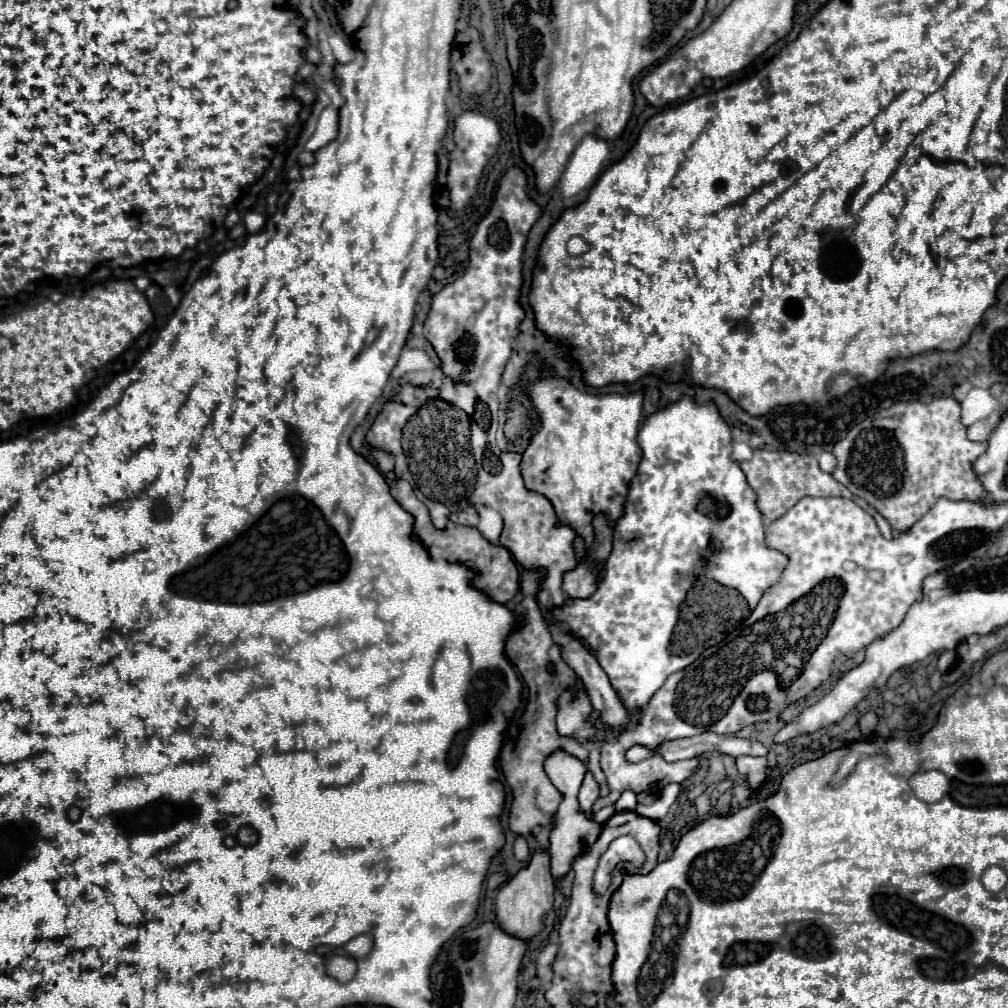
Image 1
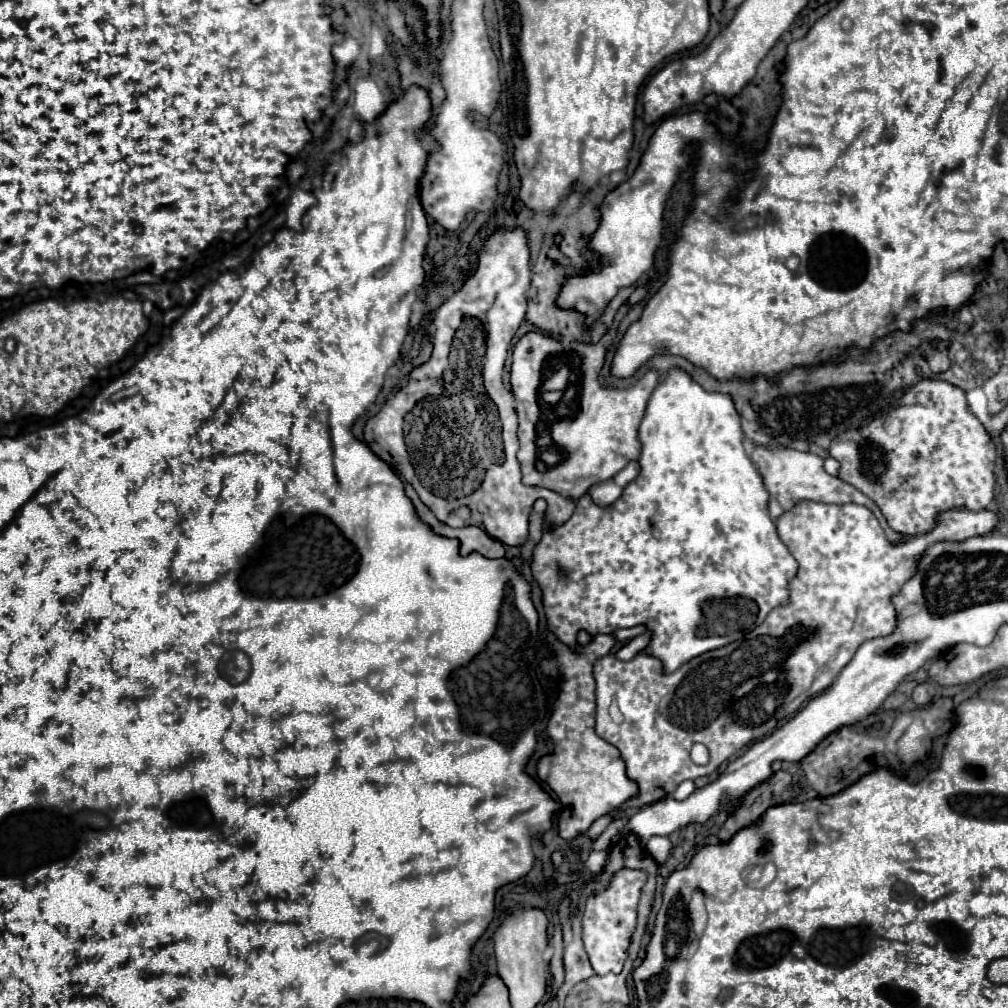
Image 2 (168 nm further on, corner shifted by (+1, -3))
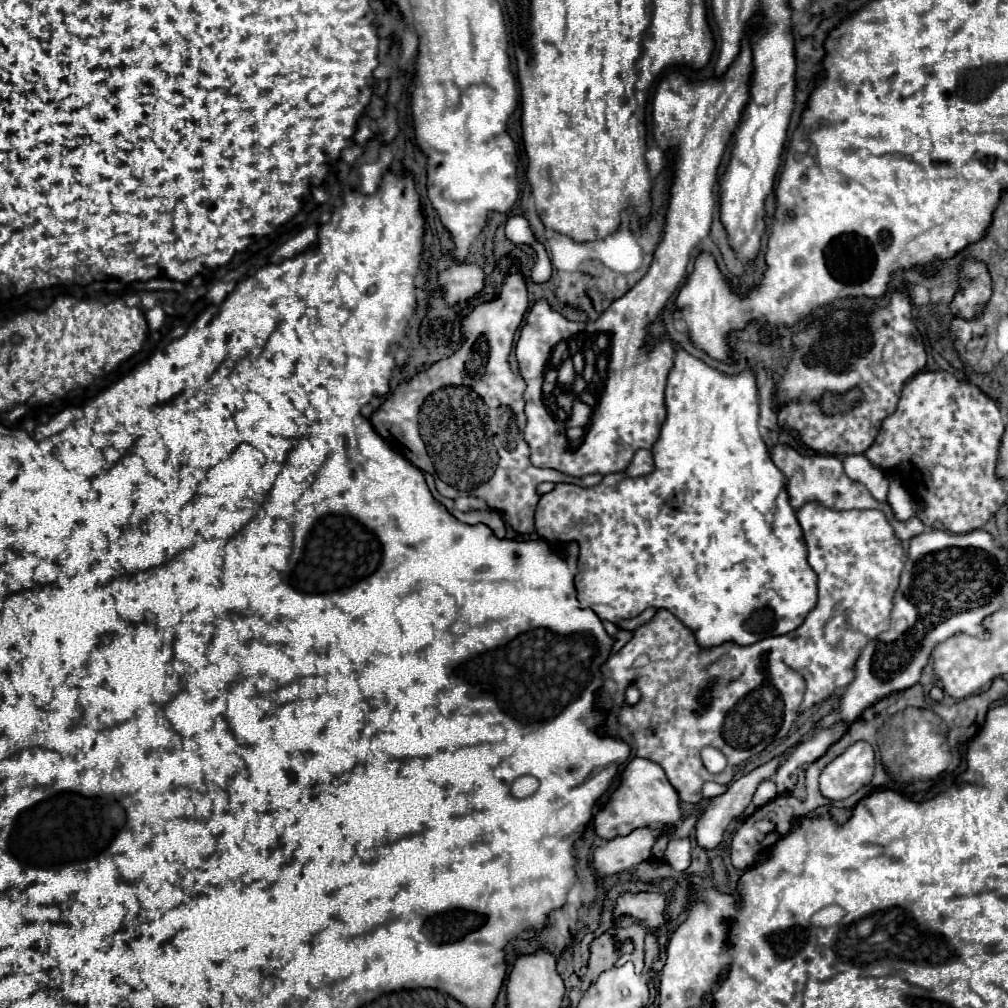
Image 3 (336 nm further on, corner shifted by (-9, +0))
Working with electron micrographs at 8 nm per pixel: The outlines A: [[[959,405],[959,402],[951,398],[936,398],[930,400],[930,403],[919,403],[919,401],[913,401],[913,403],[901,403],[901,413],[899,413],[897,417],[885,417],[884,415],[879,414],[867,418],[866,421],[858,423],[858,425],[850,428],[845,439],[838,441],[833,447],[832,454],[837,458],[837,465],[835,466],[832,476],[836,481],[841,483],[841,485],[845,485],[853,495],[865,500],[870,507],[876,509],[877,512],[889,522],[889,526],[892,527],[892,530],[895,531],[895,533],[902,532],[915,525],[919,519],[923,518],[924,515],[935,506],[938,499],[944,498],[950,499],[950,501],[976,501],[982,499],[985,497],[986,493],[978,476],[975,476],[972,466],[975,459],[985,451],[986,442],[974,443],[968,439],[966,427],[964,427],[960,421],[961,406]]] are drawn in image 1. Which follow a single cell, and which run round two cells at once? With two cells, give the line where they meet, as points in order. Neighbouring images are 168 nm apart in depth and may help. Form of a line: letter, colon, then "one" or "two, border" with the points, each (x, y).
A: one

